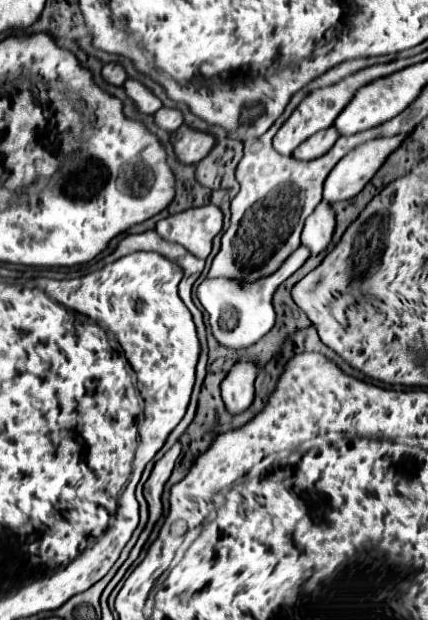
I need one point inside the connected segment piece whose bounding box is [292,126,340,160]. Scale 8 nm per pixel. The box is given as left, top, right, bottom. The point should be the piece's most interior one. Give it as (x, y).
(320, 144)

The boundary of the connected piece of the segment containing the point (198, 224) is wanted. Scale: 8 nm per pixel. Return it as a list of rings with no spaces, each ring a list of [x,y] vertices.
[[[208,204],[160,220],[156,232],[164,240],[182,244],[196,258],[206,258],[212,250],[214,236],[222,230],[222,218],[222,210]]]

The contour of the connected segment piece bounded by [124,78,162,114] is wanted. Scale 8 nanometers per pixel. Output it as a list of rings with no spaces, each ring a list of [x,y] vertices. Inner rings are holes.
[[[126,80],[124,82],[124,88],[126,88],[126,92],[128,92],[128,96],[136,102],[136,106],[138,106],[138,110],[142,112],[142,114],[154,114],[156,110],[160,110],[162,108],[162,102],[160,102],[160,98],[156,98],[154,96],[154,92],[152,90],[148,90],[142,82],[138,82],[138,80]]]

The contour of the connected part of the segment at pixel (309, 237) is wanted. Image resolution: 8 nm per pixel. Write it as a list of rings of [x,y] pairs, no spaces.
[[[322,200],[312,216],[306,220],[304,232],[302,232],[302,244],[306,244],[312,250],[312,256],[322,252],[332,238],[336,224],[336,216],[332,216],[332,204]]]

